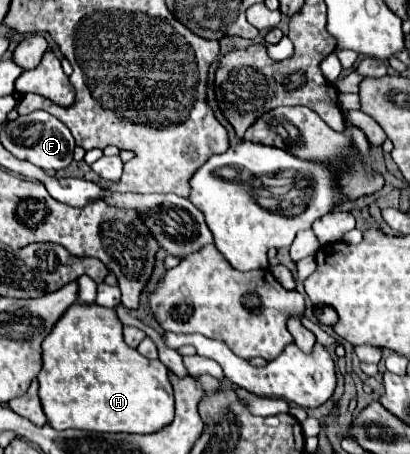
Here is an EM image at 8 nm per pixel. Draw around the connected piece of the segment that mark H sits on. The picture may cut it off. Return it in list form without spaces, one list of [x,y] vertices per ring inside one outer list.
[[[74,303],[56,321],[42,341],[42,371],[38,373],[40,401],[48,425],[54,429],[82,429],[98,433],[152,433],[174,419],[174,395],[168,369],[160,361],[150,361],[130,349],[122,339],[122,323],[114,309]]]

